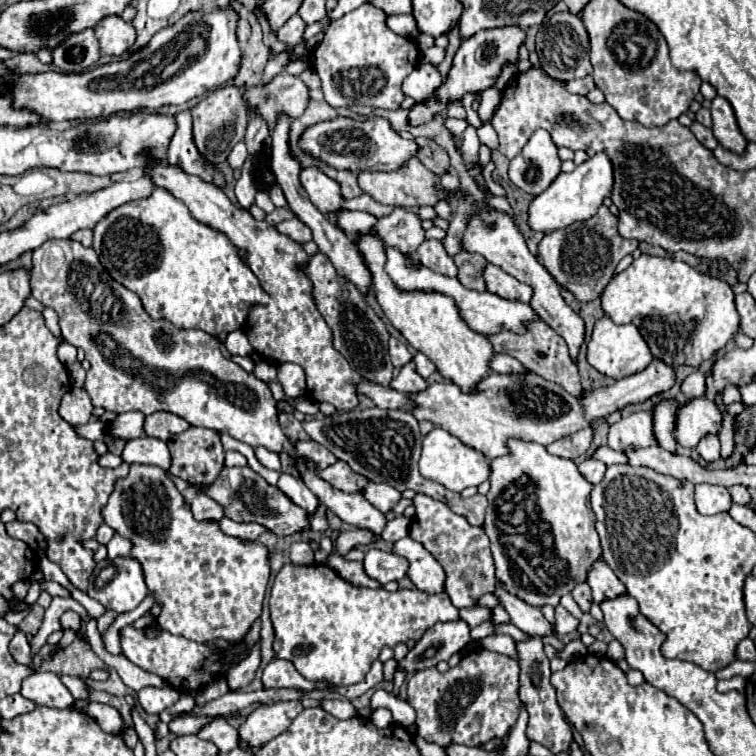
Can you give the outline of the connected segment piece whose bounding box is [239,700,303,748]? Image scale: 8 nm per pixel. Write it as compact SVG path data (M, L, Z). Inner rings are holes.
M299 700L291 702L275 702L275 704L261 704L251 712L243 724L239 726L239 742L247 742L247 746L263 746L271 738L279 736L283 730L289 728L295 716L303 710Z

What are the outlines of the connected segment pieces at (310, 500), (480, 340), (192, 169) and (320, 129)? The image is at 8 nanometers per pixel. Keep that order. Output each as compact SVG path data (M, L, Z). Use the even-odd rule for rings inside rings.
M281 474L277 488L287 494L291 498L291 502L295 502L297 506L303 506L303 510L307 510L307 514L315 516L319 512L319 500L317 496L303 484L301 478L291 476L291 474Z
M375 230L357 232L355 244L365 260L365 266L371 270L373 292L385 316L391 320L391 324L405 336L405 340L417 352L423 352L425 356L429 356L445 378L461 386L463 392L471 392L473 386L491 372L489 370L489 360L493 356L491 342L487 342L483 334L475 334L475 330L471 330L467 322L459 318L459 308L455 306L453 298L447 298L447 294L399 290L395 282L391 282L391 278L387 278L387 272L383 270L383 262L387 262L387 254L383 254L383 250L387 250L387 246L383 238L375 234Z
M191 110L177 112L175 122L177 122L177 130L169 142L167 162L169 164L181 164L187 174L195 174L195 176L201 176L205 182L213 182L215 186L223 186L225 184L223 174L215 166L207 164L193 144Z
M337 116L333 120L325 120L319 124L313 124L305 128L305 132L299 136L299 148L313 158L325 162L327 166L333 166L337 170L397 170L409 156L415 154L417 144L413 140L403 140L385 118L371 118L371 120L351 120Z

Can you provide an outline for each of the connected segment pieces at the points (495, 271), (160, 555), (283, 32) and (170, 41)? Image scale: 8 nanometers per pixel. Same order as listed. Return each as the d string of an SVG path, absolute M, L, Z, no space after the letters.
M487 264L483 270L483 278L487 284L487 290L493 294L499 294L503 298L511 298L511 300L521 300L521 302L529 302L531 300L531 286L519 282L517 278L513 278L511 274L507 274L503 268L495 266L495 264Z
M131 464L129 474L115 480L111 498L103 506L101 514L107 526L117 534L123 534L123 538L131 538L131 558L141 564L149 594L161 606L157 624L163 632L171 632L199 644L215 644L217 640L237 644L245 638L255 620L261 618L261 604L269 582L267 546L227 536L213 518L195 520L183 494L175 488L167 472L159 470L159 466Z
M295 14L295 16L291 16L291 18L277 30L277 38L279 38L281 42L287 42L287 44L297 44L297 42L301 40L303 28L305 28L305 22Z
M229 6L217 8L211 14L189 12L179 22L159 30L171 32L171 36L155 34L143 50L133 52L125 60L97 66L81 74L21 74L9 86L13 106L27 106L47 122L61 122L101 120L117 112L133 112L141 108L157 110L165 104L185 104L191 98L217 90L237 74L241 60L235 36L237 20L239 16Z

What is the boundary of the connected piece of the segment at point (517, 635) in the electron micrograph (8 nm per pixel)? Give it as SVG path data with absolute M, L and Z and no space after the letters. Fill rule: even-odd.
M507 622L507 624L493 624L493 628L495 628L495 634L509 634L515 640L523 640L525 638L525 634L511 622Z

